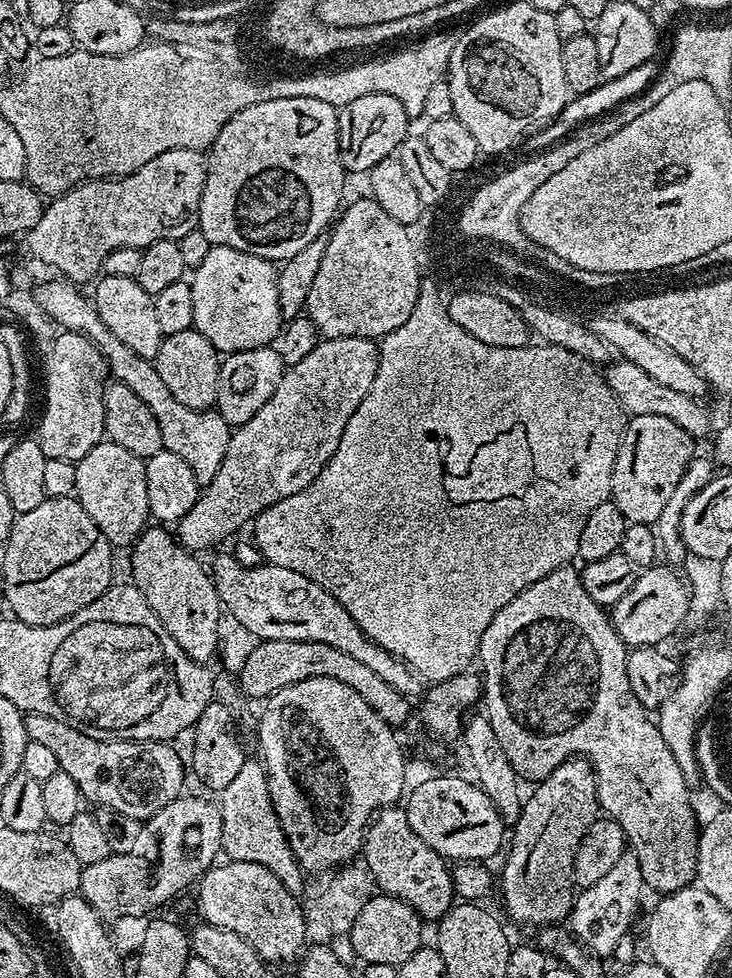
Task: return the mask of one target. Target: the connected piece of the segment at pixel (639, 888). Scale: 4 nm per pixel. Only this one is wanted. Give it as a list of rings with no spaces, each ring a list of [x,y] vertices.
[[[626,850],[600,881],[575,893],[572,910],[567,918],[571,935],[593,956],[615,957],[618,942],[629,939],[628,931],[631,930],[632,923],[640,912],[640,899],[643,898],[644,892],[646,893],[646,885],[642,878],[642,866],[638,863],[638,854]]]

